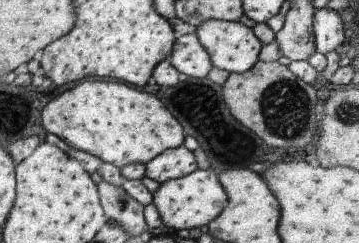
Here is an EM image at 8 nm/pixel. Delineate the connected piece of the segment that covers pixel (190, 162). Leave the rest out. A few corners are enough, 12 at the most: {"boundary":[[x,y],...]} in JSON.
{"boundary":[[185,145],[164,150],[146,164],[159,184],[196,171]]}

